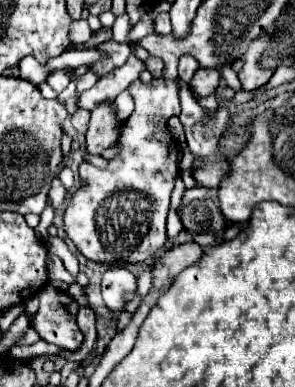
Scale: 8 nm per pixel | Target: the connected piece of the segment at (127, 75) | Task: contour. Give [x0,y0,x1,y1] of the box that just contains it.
[78,45,146,110]

